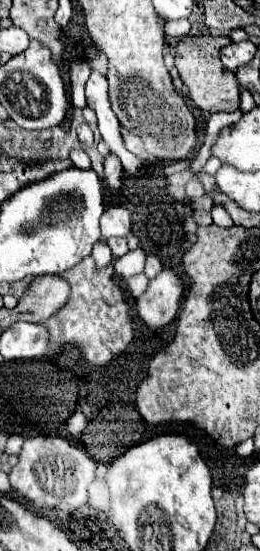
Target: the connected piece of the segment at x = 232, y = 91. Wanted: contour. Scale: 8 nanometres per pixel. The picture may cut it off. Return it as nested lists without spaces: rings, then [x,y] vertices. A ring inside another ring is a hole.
[[[184,37],[176,47],[176,69],[188,87],[190,99],[202,111],[216,113],[216,111],[236,111],[240,109],[240,89],[236,75],[226,71],[220,61],[220,47],[230,43],[228,37]]]

